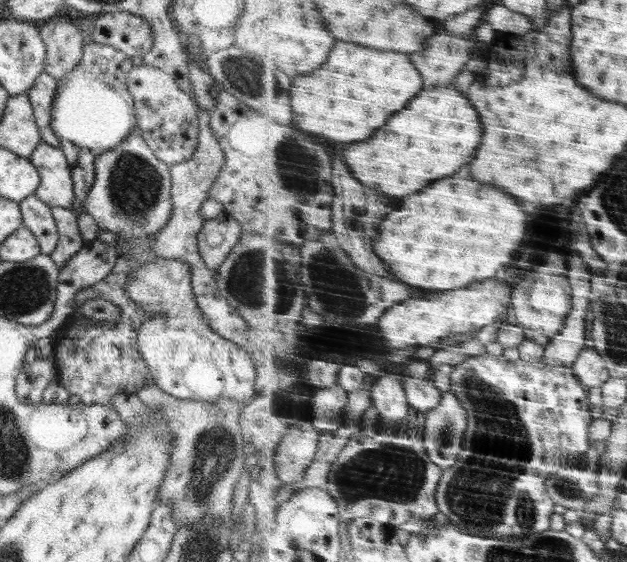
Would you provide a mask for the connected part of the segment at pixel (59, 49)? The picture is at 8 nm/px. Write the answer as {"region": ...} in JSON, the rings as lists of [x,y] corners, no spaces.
{"region":[[[55,17],[40,27],[39,33],[46,45],[44,70],[60,80],[79,64],[84,42],[78,24]]]}

